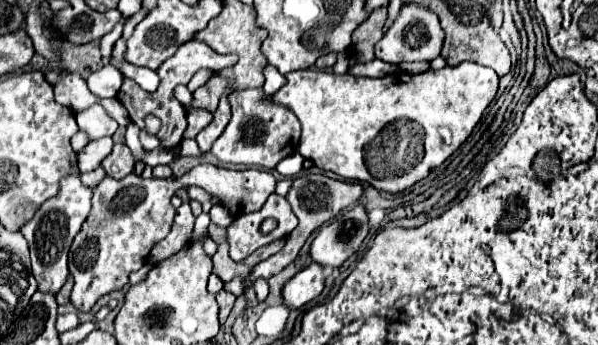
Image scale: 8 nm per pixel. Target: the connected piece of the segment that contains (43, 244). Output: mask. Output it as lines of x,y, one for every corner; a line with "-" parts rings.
69,173
59,181
57,195
47,199
45,205
37,209
33,219
21,227
21,233
29,243
33,275
39,283
39,289
45,289
45,293
57,293
69,275
67,271
69,245
73,237
79,233
85,217
89,215
89,209
91,209
89,197
91,197
91,189
81,183
77,173

